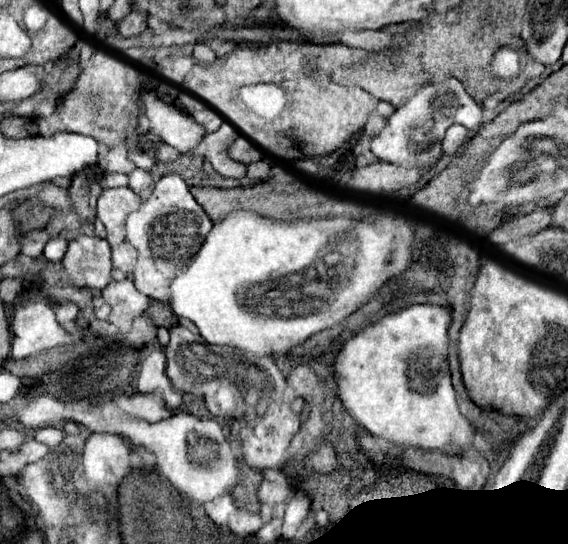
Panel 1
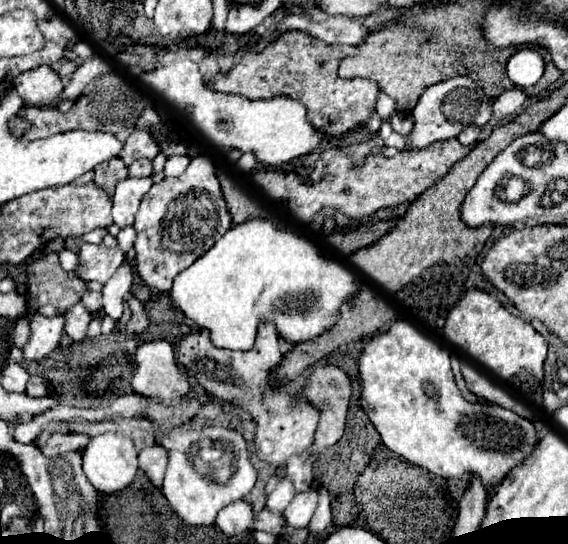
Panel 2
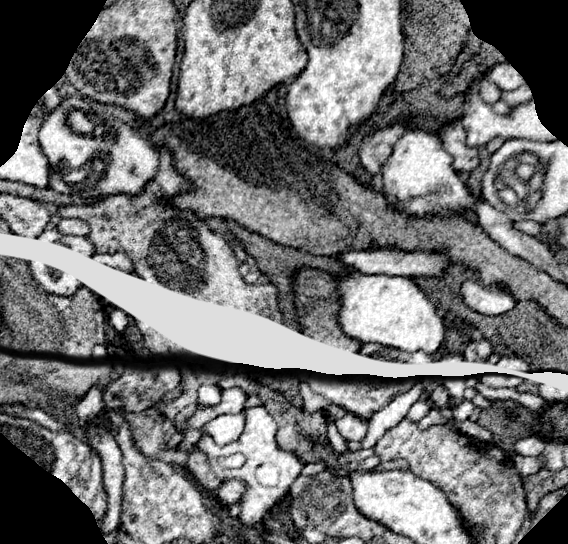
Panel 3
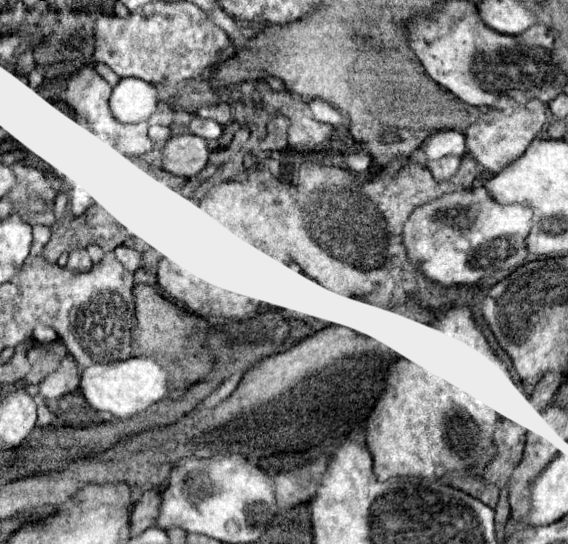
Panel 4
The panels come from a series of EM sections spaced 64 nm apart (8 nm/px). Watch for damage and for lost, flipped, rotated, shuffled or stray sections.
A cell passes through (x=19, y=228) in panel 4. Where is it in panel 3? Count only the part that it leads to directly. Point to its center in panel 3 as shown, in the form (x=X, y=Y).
(x=404, y=503)

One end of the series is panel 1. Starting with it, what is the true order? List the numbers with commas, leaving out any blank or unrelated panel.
1, 2, 3, 4

